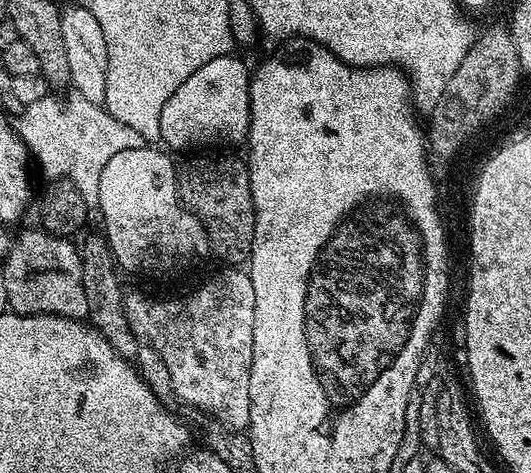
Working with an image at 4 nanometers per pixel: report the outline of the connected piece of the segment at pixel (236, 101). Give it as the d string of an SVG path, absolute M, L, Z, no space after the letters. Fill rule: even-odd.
M230 55L208 61L164 103L160 113L159 140L164 141L169 150L245 140L250 127L251 74L249 66L240 61L230 65L230 61Z

